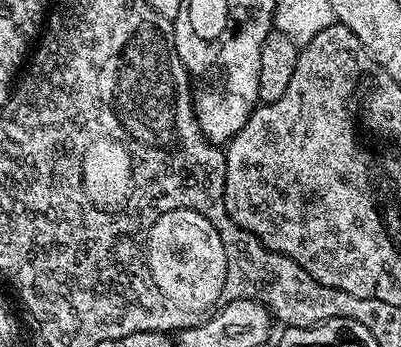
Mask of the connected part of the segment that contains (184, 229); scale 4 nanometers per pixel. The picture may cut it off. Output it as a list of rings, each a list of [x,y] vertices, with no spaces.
[[[181,207],[161,213],[145,235],[145,260],[154,285],[167,301],[181,307],[189,315],[203,313],[222,300],[228,259],[220,233],[213,227],[212,221],[200,212]]]

